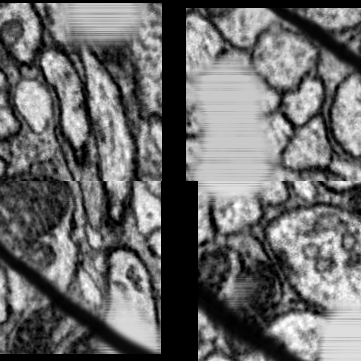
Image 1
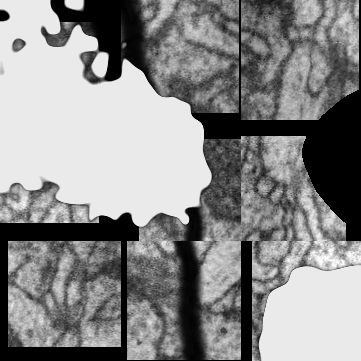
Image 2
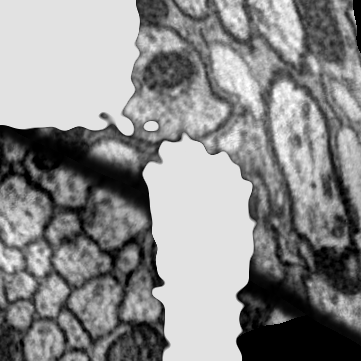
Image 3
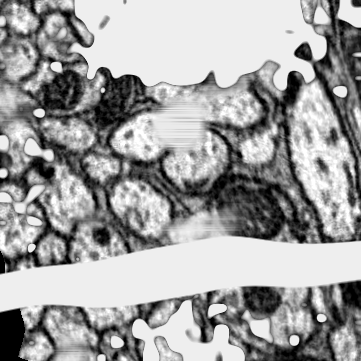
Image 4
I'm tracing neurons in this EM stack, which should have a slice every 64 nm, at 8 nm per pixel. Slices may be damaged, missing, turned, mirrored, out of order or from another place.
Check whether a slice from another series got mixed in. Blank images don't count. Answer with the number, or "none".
2

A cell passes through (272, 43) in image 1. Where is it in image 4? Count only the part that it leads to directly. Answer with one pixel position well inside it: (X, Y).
(98, 251)

